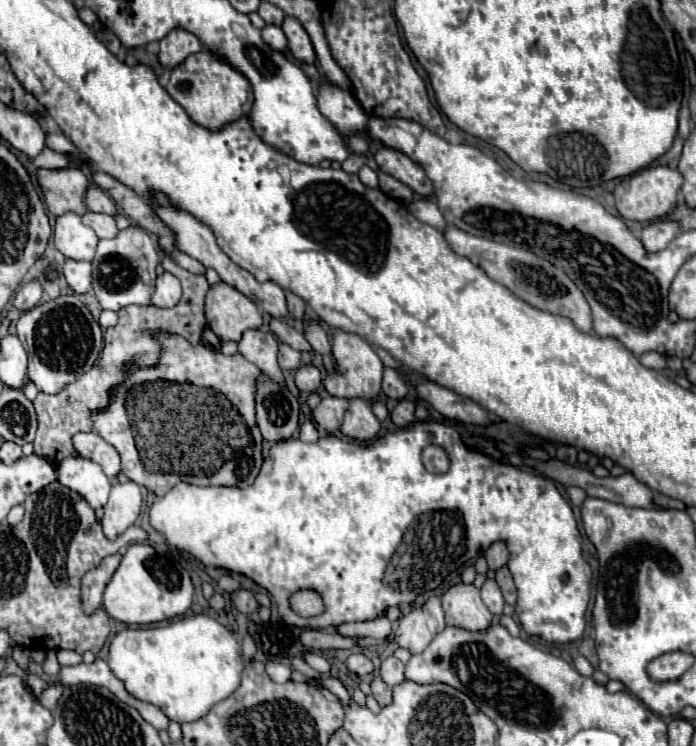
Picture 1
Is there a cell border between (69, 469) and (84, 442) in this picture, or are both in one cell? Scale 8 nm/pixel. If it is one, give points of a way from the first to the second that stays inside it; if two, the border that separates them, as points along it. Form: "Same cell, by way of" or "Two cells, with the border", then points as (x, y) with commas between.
Two cells, with the border (76, 452), (79, 452), (83, 457), (87, 457), (87, 459), (96, 461), (99, 465), (101, 465), (103, 471), (105, 472), (105, 475), (112, 482)

